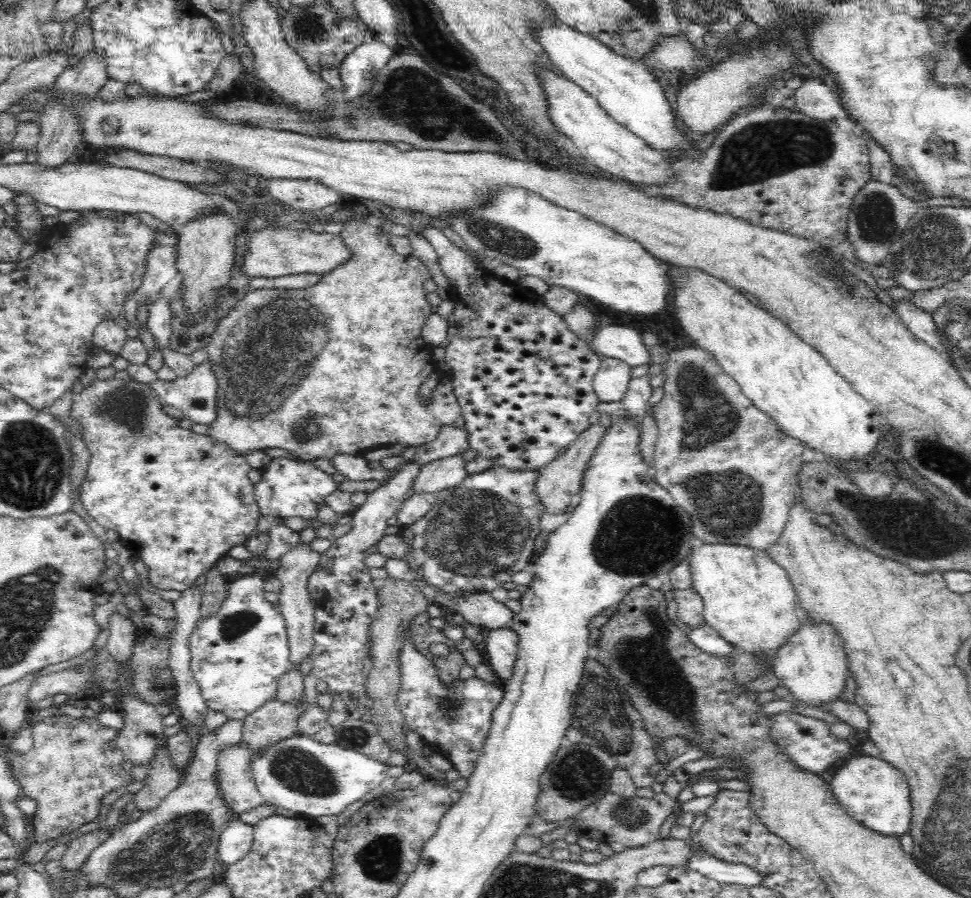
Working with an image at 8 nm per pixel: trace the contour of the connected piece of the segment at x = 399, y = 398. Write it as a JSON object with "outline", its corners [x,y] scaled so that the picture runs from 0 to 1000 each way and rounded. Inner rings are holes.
{"outline":[[[363,243],[352,252],[345,254],[348,262],[354,264],[354,271],[363,277],[365,285],[360,292],[348,296],[342,303],[329,310],[329,313],[319,321],[307,323],[280,322],[272,318],[271,322],[258,322],[245,339],[223,361],[225,365],[217,372],[213,383],[216,412],[225,427],[222,439],[222,468],[214,474],[214,489],[220,496],[229,496],[241,508],[252,511],[255,506],[265,502],[288,499],[295,501],[301,510],[311,513],[338,512],[349,507],[363,507],[366,510],[374,509],[379,503],[388,500],[402,500],[405,496],[414,498],[433,498],[449,490],[455,477],[465,476],[474,478],[478,474],[476,458],[470,449],[465,438],[465,421],[462,416],[455,416],[450,432],[443,441],[443,448],[435,449],[432,445],[432,433],[445,414],[450,413],[449,401],[445,398],[447,386],[435,376],[435,365],[439,355],[445,350],[445,340],[439,332],[440,325],[436,314],[444,310],[442,298],[433,288],[424,284],[414,285],[404,278],[403,272],[390,261],[392,253],[377,248],[377,243]]]}

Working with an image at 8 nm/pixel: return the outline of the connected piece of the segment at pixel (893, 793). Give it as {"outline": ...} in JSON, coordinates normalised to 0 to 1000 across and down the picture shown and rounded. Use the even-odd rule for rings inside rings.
{"outline":[[[893,841],[877,842],[861,857],[853,876],[870,906],[883,920],[917,933],[925,933],[936,927],[938,916],[936,873],[930,861],[911,846]]]}

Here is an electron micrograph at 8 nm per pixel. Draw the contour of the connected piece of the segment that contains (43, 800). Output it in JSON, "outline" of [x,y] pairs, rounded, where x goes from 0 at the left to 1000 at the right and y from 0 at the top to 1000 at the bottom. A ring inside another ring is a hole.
{"outline":[[[61,793],[39,804],[33,804],[34,830],[26,840],[10,835],[10,847],[16,867],[21,870],[24,886],[39,894],[39,902],[33,909],[35,938],[56,935],[64,930],[76,927],[90,915],[98,913],[105,900],[105,889],[115,880],[128,878],[138,871],[133,860],[126,856],[128,849],[126,836],[118,830],[120,812],[108,810],[99,800],[72,798]]]}

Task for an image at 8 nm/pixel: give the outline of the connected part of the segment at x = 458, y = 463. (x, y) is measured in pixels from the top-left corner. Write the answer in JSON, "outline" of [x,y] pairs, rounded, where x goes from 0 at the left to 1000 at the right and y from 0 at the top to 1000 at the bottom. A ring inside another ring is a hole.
{"outline":[[[476,507],[445,514],[425,530],[420,542],[420,553],[426,550],[448,550],[474,539],[480,529],[481,513]]]}

